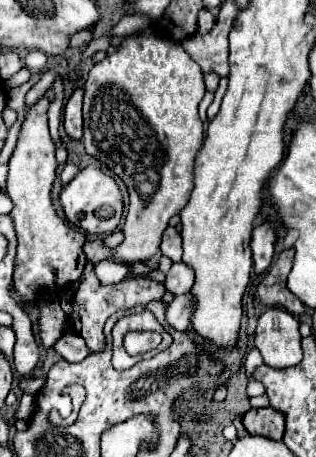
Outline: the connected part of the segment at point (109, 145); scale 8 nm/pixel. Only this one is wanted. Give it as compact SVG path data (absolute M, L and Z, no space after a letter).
M144 29L144 31L138 31L134 35L128 35L122 39L122 43L118 45L118 49L114 53L110 53L104 61L96 63L92 69L90 69L90 75L86 79L86 85L84 85L84 147L86 147L86 153L100 159L102 163L106 163L128 187L128 193L130 193L130 207L128 207L128 215L126 215L126 223L122 227L122 233L124 233L124 241L112 249L112 259L114 261L120 261L120 263L126 263L126 265L134 265L134 263L150 263L150 259L154 259L158 253L160 253L160 237L164 233L164 229L168 227L168 221L170 217L178 215L182 211L182 207L186 205L188 201L188 193L192 189L192 169L194 169L194 157L202 145L202 139L204 139L204 125L202 125L202 119L198 115L198 105L202 101L206 93L206 87L204 87L204 79L202 79L202 69L198 63L194 63L190 59L190 55L184 51L184 47L176 41L166 41L166 37L160 37L156 35L152 29Z

